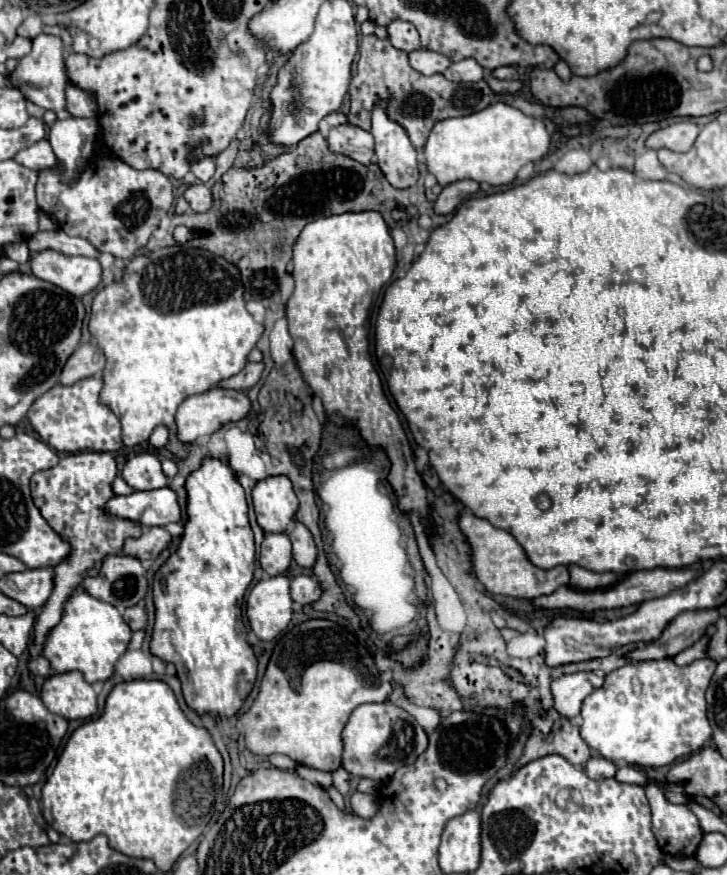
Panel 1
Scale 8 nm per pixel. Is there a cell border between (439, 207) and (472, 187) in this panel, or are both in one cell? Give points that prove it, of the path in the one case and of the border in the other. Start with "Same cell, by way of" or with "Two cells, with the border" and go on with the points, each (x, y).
Same cell, by way of (455, 200)

